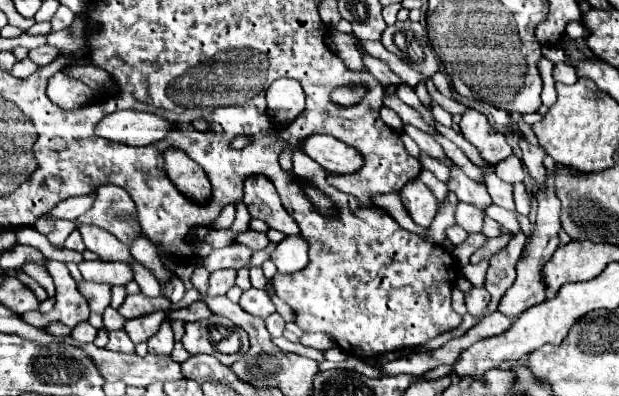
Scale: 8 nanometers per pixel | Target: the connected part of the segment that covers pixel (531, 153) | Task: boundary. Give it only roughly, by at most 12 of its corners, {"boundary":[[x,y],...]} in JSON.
{"boundary":[[519,138],[523,164],[537,184],[547,176],[545,152]]}

